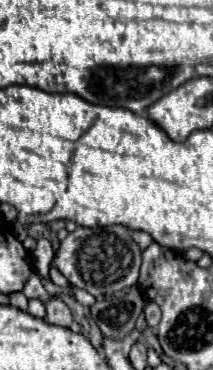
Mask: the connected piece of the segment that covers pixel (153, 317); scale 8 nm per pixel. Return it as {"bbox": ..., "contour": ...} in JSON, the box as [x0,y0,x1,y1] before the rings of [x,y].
{"bbox":[143,302,161,328],"contour":[[[149,302],[143,312],[145,312],[145,318],[147,318],[147,324],[149,324],[151,328],[155,328],[155,326],[159,324],[159,320],[161,320],[161,310],[159,310],[159,306],[157,306],[155,302]]]}

